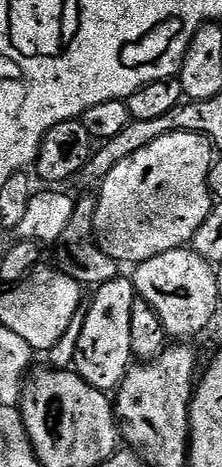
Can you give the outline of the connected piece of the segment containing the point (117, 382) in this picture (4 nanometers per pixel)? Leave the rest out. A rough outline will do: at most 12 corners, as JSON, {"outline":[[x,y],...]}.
{"outline":[[132,279],[96,285],[73,364],[100,392],[134,363]]}

